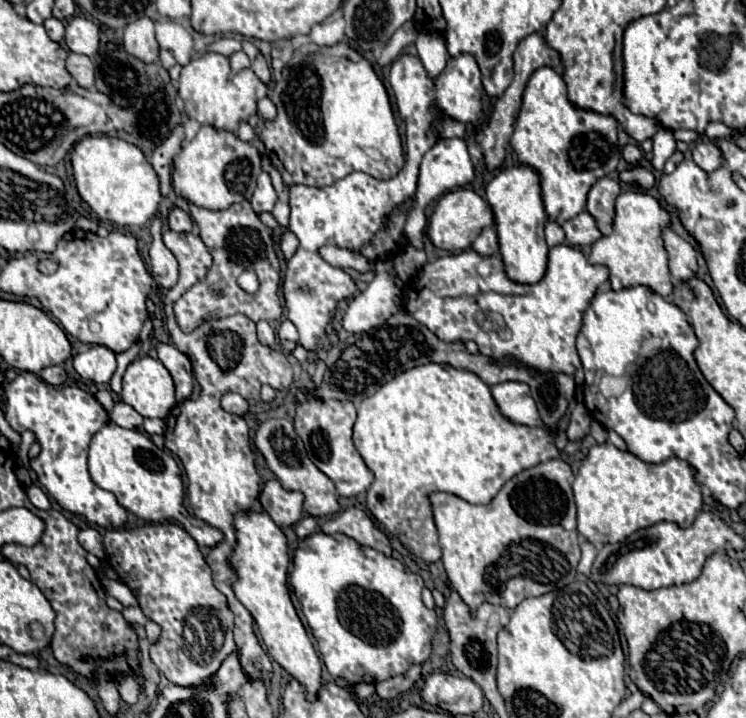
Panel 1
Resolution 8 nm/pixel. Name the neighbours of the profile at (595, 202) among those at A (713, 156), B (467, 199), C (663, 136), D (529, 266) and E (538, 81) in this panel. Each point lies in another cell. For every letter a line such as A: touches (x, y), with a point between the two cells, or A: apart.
A: apart
B: apart
C: apart
D: apart
E: touches (592, 185)

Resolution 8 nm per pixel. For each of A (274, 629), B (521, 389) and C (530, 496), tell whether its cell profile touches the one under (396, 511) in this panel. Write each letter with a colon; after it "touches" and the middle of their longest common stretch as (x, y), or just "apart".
A: apart
B: touches (507, 417)
C: touches (469, 501)

